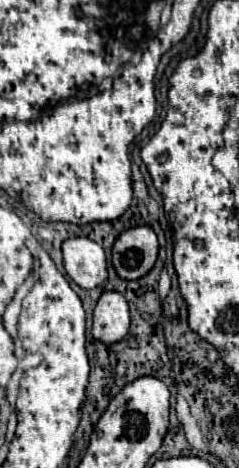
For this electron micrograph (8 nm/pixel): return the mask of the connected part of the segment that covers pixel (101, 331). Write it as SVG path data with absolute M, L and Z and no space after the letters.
M105 291L93 313L93 337L103 343L117 343L129 333L129 303L117 291Z

